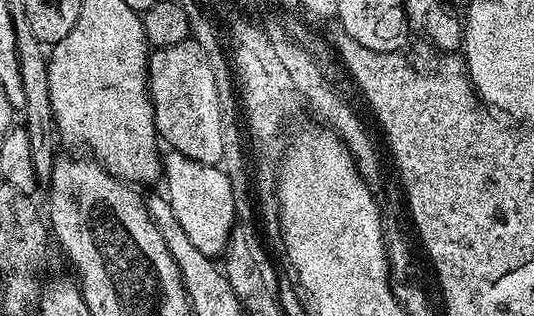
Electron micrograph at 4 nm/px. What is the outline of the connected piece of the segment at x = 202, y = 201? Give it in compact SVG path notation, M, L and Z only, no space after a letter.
M170 151L163 156L162 172L166 181L164 196L184 235L192 239L192 244L202 254L212 259L221 258L229 246L229 236L237 218L232 185L223 169L217 165L196 163L196 159L188 159L188 155Z

